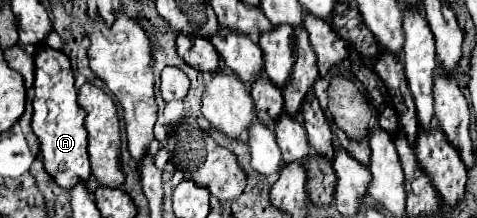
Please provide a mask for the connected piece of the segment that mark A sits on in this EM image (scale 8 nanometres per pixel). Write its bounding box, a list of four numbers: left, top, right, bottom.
[32,45,90,189]

